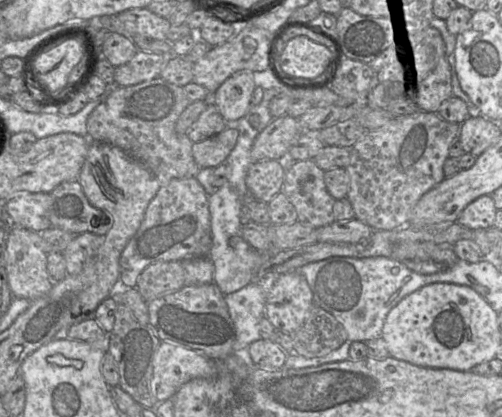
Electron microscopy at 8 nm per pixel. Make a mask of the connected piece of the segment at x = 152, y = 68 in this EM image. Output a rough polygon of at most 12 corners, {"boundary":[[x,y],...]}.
{"boundary":[[138,50],[115,67],[125,87],[159,76],[167,57]]}

